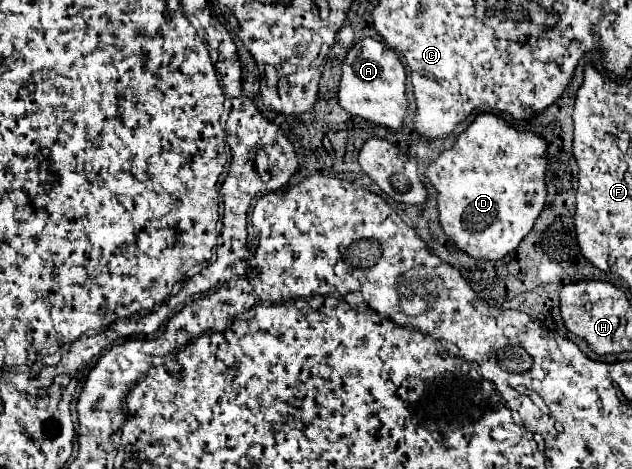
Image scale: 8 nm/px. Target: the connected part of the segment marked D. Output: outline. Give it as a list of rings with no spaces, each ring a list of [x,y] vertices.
[[[479,114],[469,128],[459,134],[455,146],[443,152],[425,172],[427,180],[437,190],[437,212],[445,236],[471,258],[499,260],[513,252],[519,242],[531,232],[537,216],[545,206],[545,158],[547,142],[533,132],[519,132],[505,124],[495,114]]]

